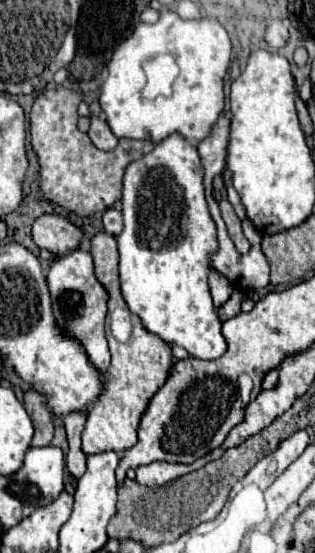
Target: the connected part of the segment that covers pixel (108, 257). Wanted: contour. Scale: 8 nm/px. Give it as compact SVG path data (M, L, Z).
M101 231L91 239L91 257L95 267L97 281L109 293L109 311L125 305L119 289L119 255L117 255L117 241L113 235Z

